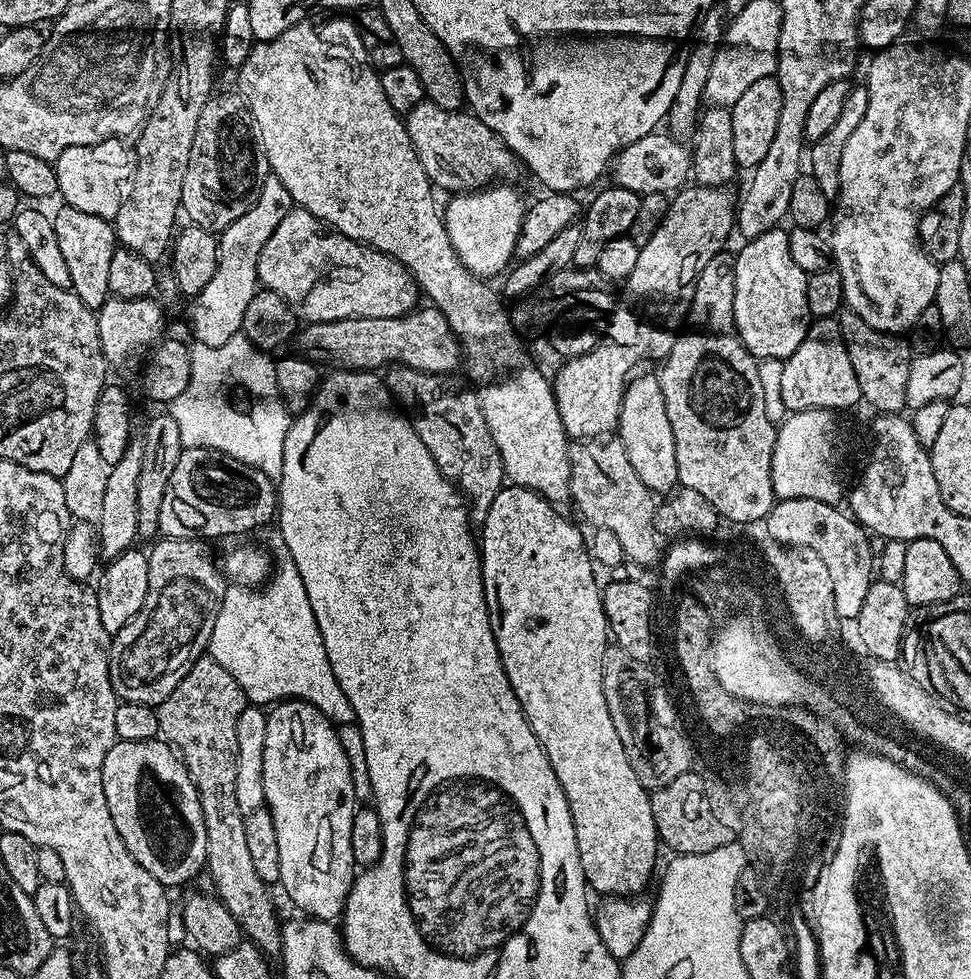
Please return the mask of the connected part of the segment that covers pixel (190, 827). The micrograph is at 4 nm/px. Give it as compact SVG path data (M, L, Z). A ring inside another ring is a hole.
M163 738L146 742L117 740L102 762L102 790L106 790L106 806L110 806L110 818L114 818L114 830L126 842L126 850L165 889L184 884L191 876L199 874L208 859L206 842L206 818L200 792L192 780L179 752Z

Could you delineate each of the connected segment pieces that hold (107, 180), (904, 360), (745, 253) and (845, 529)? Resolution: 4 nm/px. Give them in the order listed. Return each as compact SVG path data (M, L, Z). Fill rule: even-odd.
M123 139L103 140L97 144L86 144L84 146L70 146L62 150L60 157L55 160L54 167L59 195L64 196L63 203L70 208L86 210L86 214L94 214L98 218L112 222L116 219L116 214L120 209L121 203L126 195L126 185L131 181L134 171L134 152L131 147L128 148Z
M847 310L841 311L838 319L842 342L846 342L846 354L850 354L850 362L854 365L854 375L858 378L858 390L863 403L868 403L880 412L905 411L908 402L907 382L914 355L911 343L899 335L874 330L870 322L864 322L858 318L858 314Z
M783 227L772 228L766 234L747 241L741 252L735 253L734 270L734 326L748 353L757 361L788 359L802 338L806 338L808 303L806 286L808 273L794 262L788 245L788 234Z
M814 498L777 499L766 517L767 535L780 544L795 546L822 558L830 573L837 617L844 619L845 616L848 622L852 622L862 610L866 592L874 581L874 549L868 541L869 533L860 521L840 510L835 504L815 501Z

